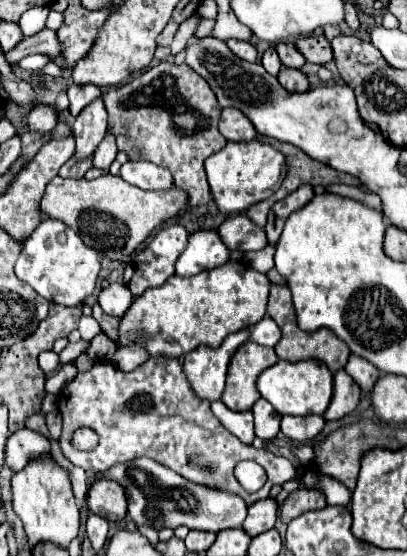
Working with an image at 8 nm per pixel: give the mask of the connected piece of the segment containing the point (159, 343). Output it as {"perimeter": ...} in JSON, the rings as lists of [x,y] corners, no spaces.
{"perimeter":[[[231,260],[221,268],[213,268],[213,272],[201,272],[201,276],[181,278],[175,274],[163,286],[145,290],[145,294],[133,300],[133,304],[129,306],[129,312],[121,316],[117,346],[125,348],[125,346],[139,344],[149,352],[149,358],[157,358],[157,356],[179,358],[199,346],[217,348],[229,334],[245,330],[257,324],[265,316],[267,296],[269,296],[269,278],[253,270],[245,262]]]}

